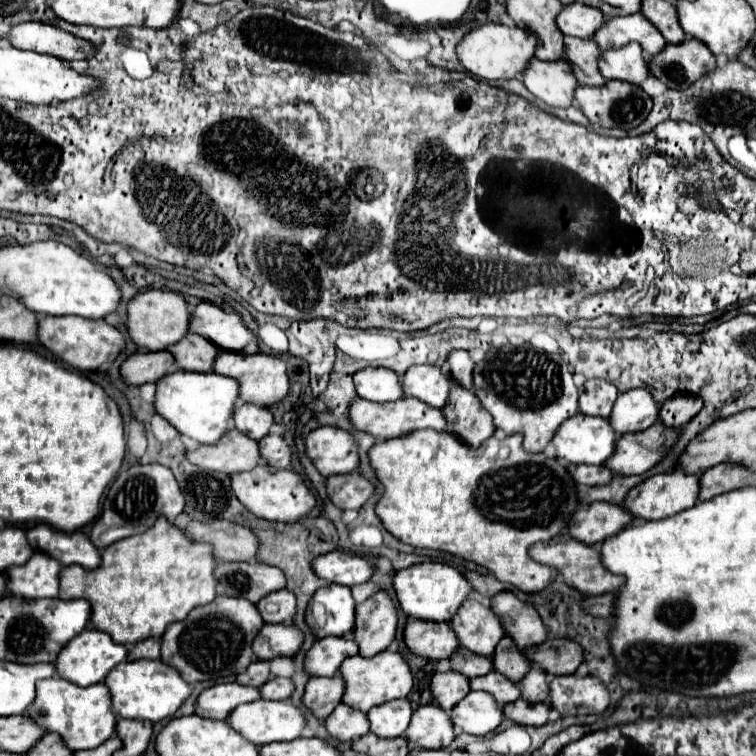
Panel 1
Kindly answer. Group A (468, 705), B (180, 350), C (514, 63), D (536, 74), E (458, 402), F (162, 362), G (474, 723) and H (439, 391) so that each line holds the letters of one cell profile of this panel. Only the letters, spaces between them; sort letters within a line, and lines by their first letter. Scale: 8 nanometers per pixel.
A G
B
C
D
E
F
H

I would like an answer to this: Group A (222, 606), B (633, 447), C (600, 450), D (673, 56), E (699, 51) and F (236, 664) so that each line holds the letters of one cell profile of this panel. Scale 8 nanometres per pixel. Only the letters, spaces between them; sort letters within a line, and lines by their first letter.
A F
B
C
D E

